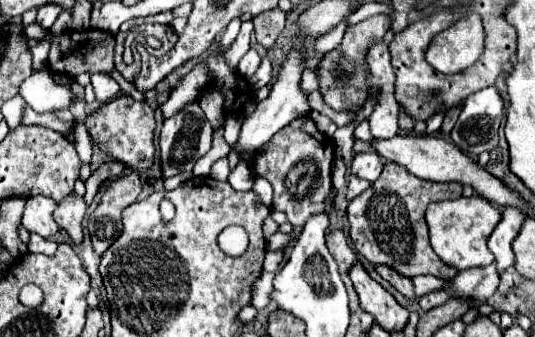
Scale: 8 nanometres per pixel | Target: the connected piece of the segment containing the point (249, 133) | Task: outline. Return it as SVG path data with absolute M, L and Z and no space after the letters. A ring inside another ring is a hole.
M290 51L288 53L288 59L286 59L286 63L282 65L282 71L280 71L280 79L274 83L268 99L260 101L256 105L256 111L244 117L242 129L240 129L240 135L238 135L238 141L232 147L238 153L238 159L240 161L244 161L244 155L242 153L248 153L248 155L258 153L258 149L262 149L262 145L266 145L270 141L270 137L274 137L274 133L278 133L282 127L286 127L296 117L306 115L310 111L310 107L306 103L306 95L298 89L300 75L304 71L304 61L308 57L306 53L308 51Z

